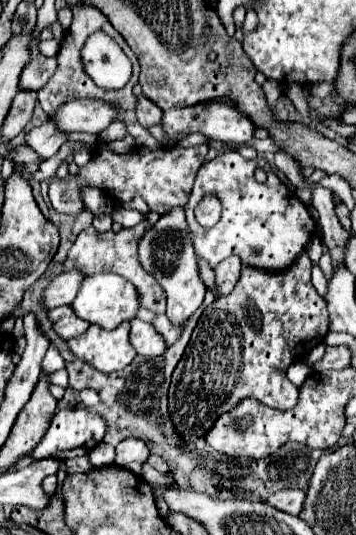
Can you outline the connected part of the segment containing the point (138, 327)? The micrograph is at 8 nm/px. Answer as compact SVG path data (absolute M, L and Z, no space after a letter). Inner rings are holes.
M141 319L131 321L131 345L143 357L157 357L167 351L163 335L151 325Z

